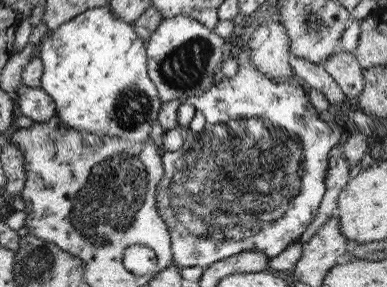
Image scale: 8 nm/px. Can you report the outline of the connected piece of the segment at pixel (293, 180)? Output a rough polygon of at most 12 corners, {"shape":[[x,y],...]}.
{"shape":[[248,50],[159,106],[178,268],[269,260],[317,213],[338,128]]}

